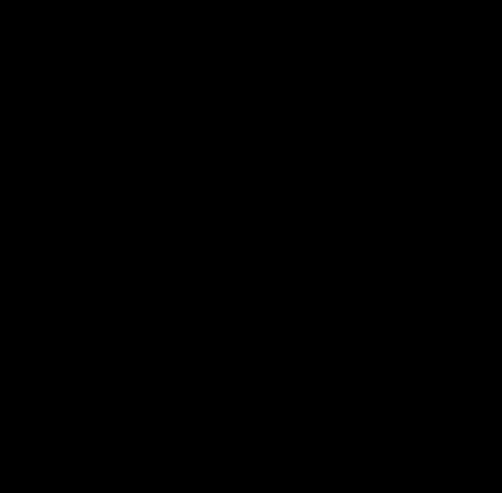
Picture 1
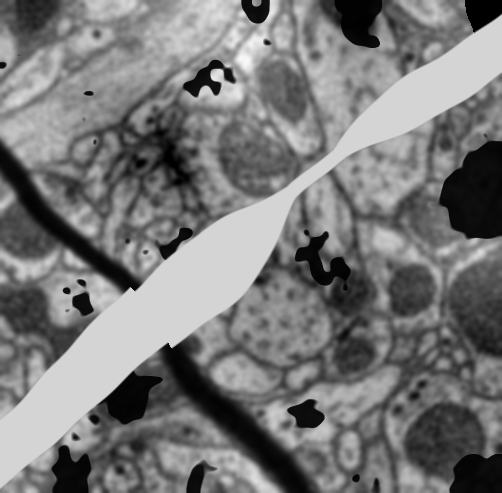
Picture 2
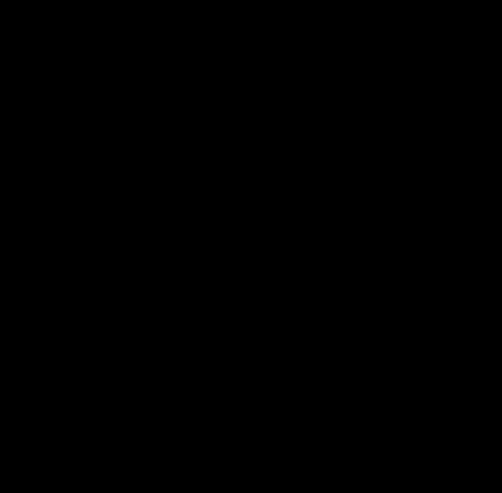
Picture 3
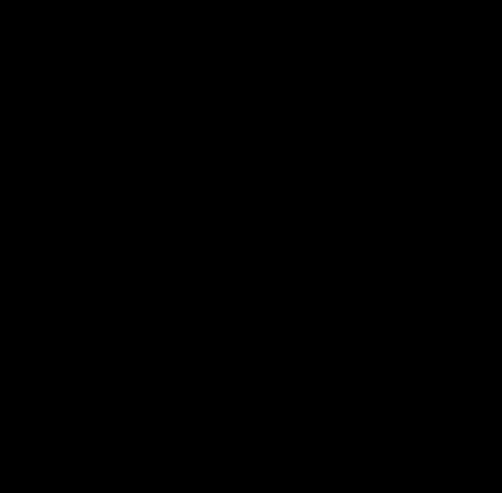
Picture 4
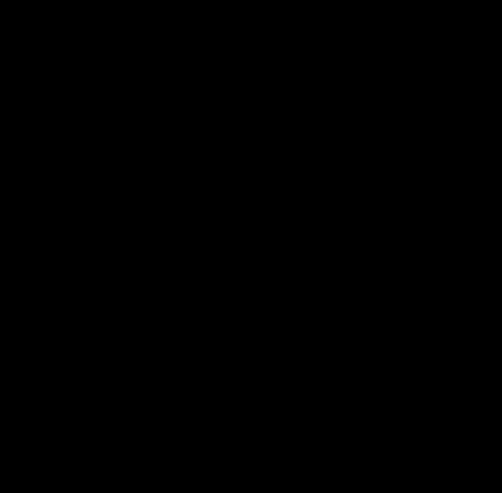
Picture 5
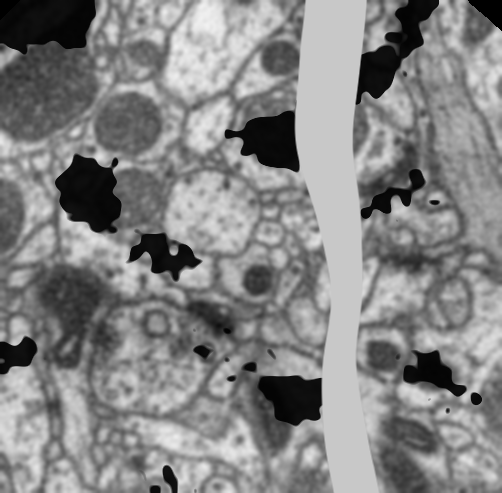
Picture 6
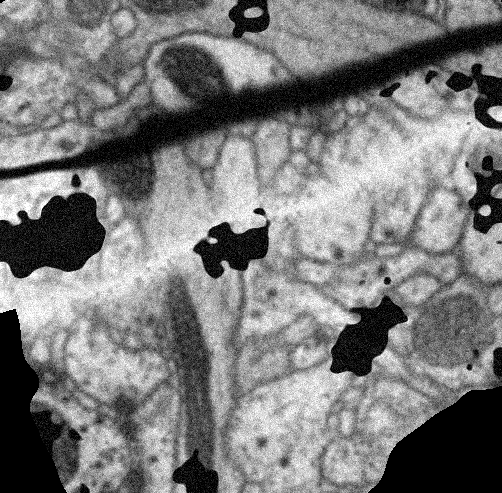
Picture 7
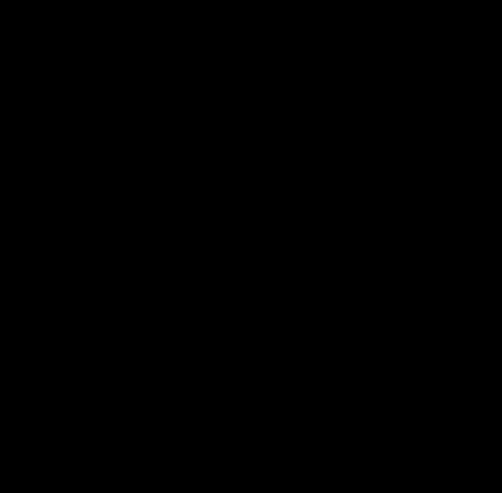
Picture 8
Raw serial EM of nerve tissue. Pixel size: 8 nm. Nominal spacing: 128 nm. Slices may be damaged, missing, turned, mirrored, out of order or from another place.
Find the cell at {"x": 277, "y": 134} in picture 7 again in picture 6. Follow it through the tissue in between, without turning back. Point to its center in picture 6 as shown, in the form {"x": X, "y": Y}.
{"x": 249, "y": 278}

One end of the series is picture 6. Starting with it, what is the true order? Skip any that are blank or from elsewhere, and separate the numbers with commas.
6, 2, 7

